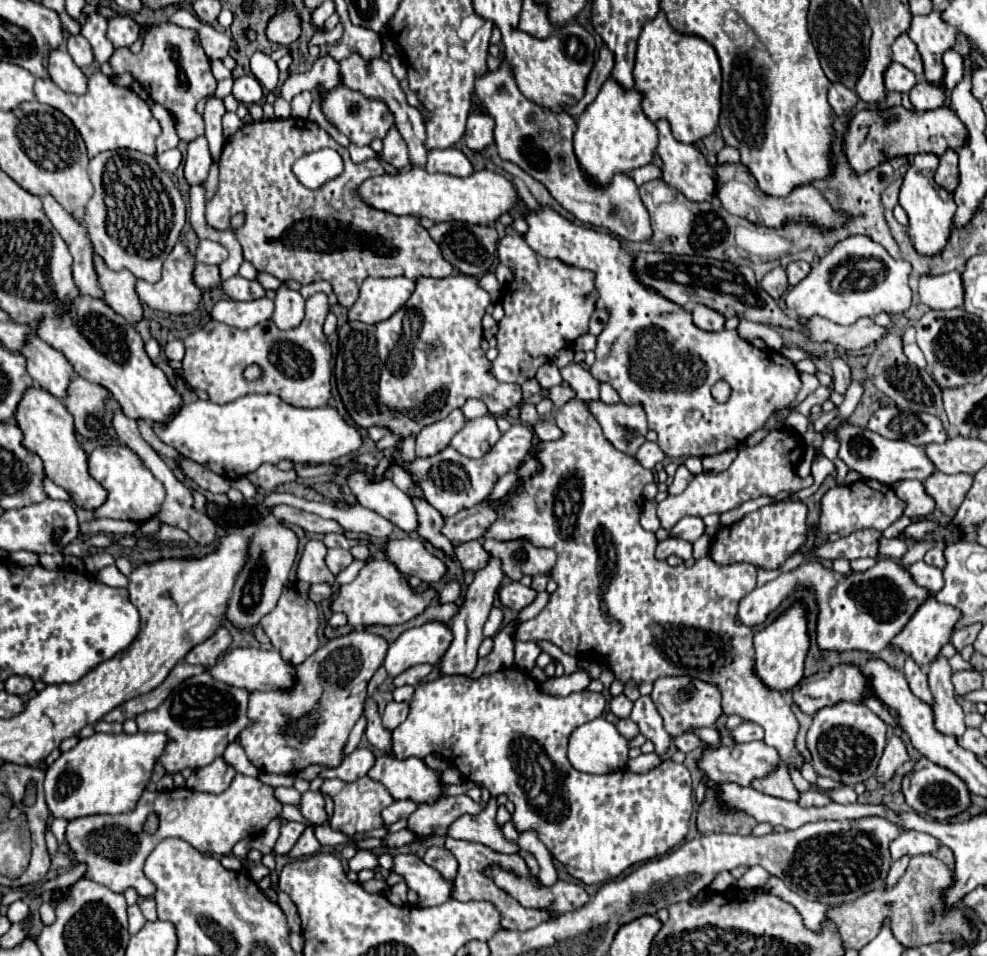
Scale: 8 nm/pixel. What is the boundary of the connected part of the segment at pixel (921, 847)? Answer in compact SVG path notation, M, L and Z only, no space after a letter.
M906 830L896 840L890 842L890 856L892 860L898 860L904 854L916 856L916 854L932 854L938 850L938 840L930 834Z

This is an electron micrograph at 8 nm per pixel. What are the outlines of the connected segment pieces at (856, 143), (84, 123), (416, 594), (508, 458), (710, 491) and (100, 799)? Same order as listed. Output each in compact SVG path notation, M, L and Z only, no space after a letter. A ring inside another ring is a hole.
M890 108L890 110L862 110L858 112L848 126L846 140L844 140L844 152L848 154L848 160L856 170L868 170L868 166L876 166L876 158L884 154L884 146L892 150L892 154L922 154L922 152L934 152L936 156L942 156L946 150L960 150L968 144L968 130L958 118L958 114L950 108L936 108L928 110L924 114L906 110L906 108Z
M102 72L88 74L88 90L82 96L60 90L50 78L38 78L34 94L38 102L58 108L72 120L72 124L78 128L78 132L86 142L88 158L94 158L104 150L116 150L116 148L138 150L144 154L154 154L156 150L154 140L160 134L160 126L158 120L152 116L148 104L140 100L130 88L112 86L108 76L104 76Z
M366 560L358 578L336 590L336 594L332 596L332 602L330 602L330 610L346 614L348 624L352 628L382 626L382 624L394 626L394 624L404 624L404 622L412 620L414 616L422 614L434 596L436 596L436 590L432 586L428 586L426 590L414 590L412 586L408 586L406 578L396 570L396 566L392 562Z
M514 424L506 434L502 434L502 438L482 458L476 458L476 460L466 458L460 452L456 452L452 446L448 446L434 456L414 458L412 462L404 462L402 458L396 458L396 464L402 468L406 466L408 474L424 490L428 504L432 504L442 516L454 516L460 510L468 510L484 502L486 496L492 492L494 484L512 468L516 468L522 462L522 458L532 450L534 446L532 438L534 438L534 432L530 432L528 426Z
M774 430L770 432L758 446L740 450L738 458L732 462L732 466L720 474L698 474L688 484L688 488L678 496L668 496L666 500L658 502L658 518L662 522L662 528L670 530L680 518L688 516L708 516L708 514L722 514L736 506L740 506L746 500L760 498L760 496L776 496L778 492L790 490L798 492L812 486L812 476L798 478L794 462L798 462L802 456L802 442L796 440L796 436L788 430ZM782 440L796 442L794 448L784 446Z
M100 732L80 740L72 750L62 752L60 758L46 770L44 794L50 814L56 818L72 820L90 814L132 812L146 784L150 782L154 766L168 742L170 738L166 734L156 732Z

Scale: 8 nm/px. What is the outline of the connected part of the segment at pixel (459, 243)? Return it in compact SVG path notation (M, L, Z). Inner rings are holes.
M446 222L446 224L434 224L428 232L434 238L434 242L438 242L440 250L444 254L444 260L452 262L452 266L456 270L460 270L462 274L482 276L492 268L492 264L496 260L498 234L496 234L494 226L474 226L474 224L464 224L464 222Z

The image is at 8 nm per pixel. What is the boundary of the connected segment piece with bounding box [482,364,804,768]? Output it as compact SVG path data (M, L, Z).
M568 364L560 370L562 378L580 394L576 402L562 406L554 420L562 430L562 438L554 442L538 442L534 456L540 462L540 472L512 488L496 506L496 520L486 528L482 540L494 538L500 542L528 540L532 546L552 548L558 554L558 566L552 570L552 580L558 582L558 590L550 594L546 608L532 620L518 626L518 640L548 640L556 644L564 654L580 660L592 660L612 668L614 676L622 682L634 678L640 682L654 682L660 676L692 676L704 682L712 682L722 692L722 710L726 714L738 714L744 720L756 722L766 730L768 746L776 746L786 764L800 768L802 756L796 750L798 722L790 710L790 704L782 694L764 696L764 686L752 670L752 630L748 626L736 626L734 618L738 602L756 588L756 568L752 564L716 566L708 556L696 560L692 568L668 566L666 560L654 558L656 538L646 532L638 518L644 504L642 488L654 480L650 470L644 470L634 458L616 450L596 426L596 418L584 410L584 398L598 398L598 380L582 364Z

